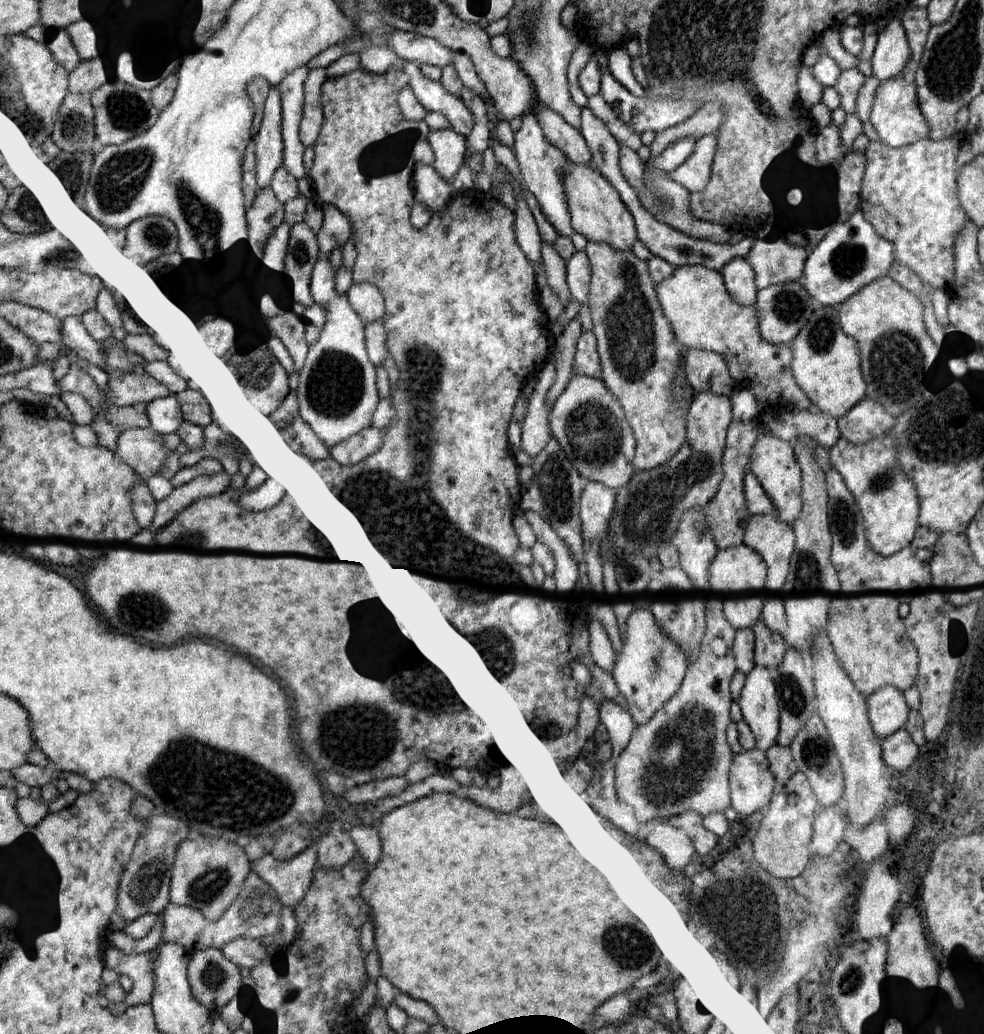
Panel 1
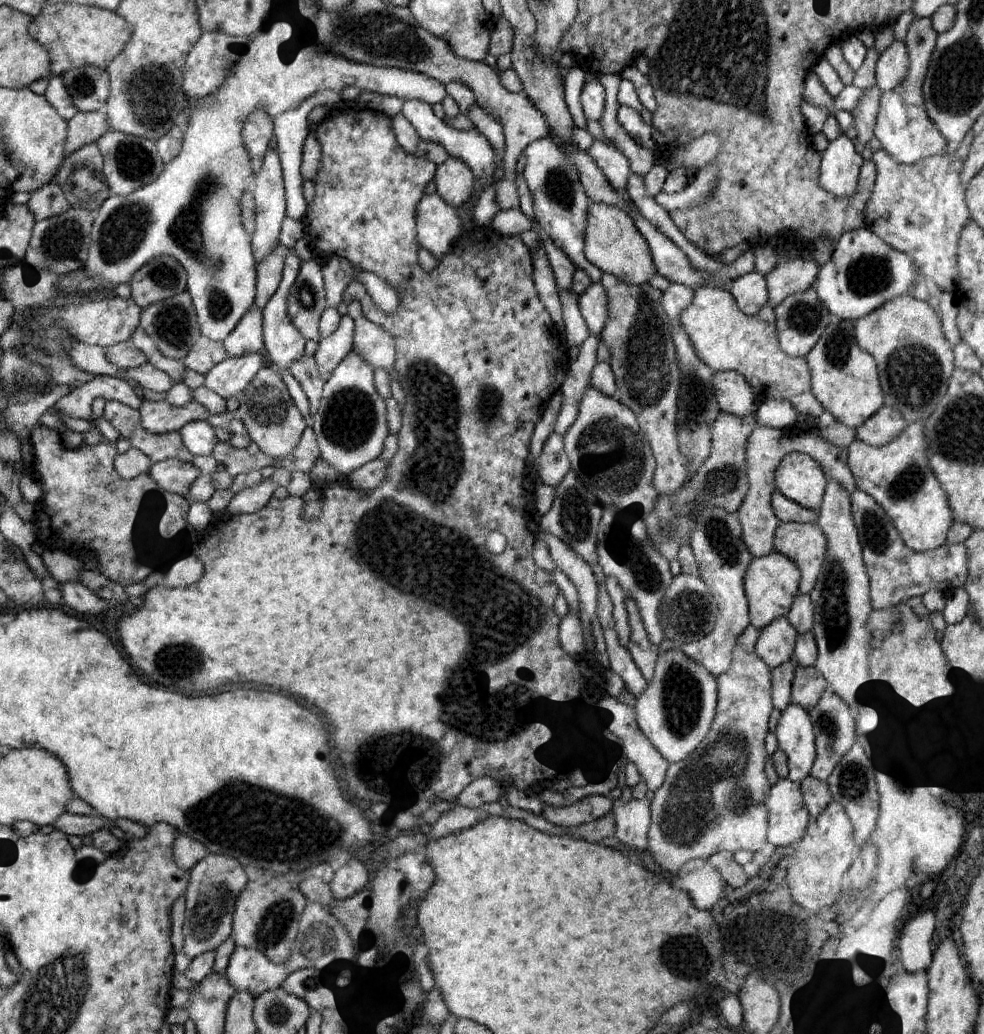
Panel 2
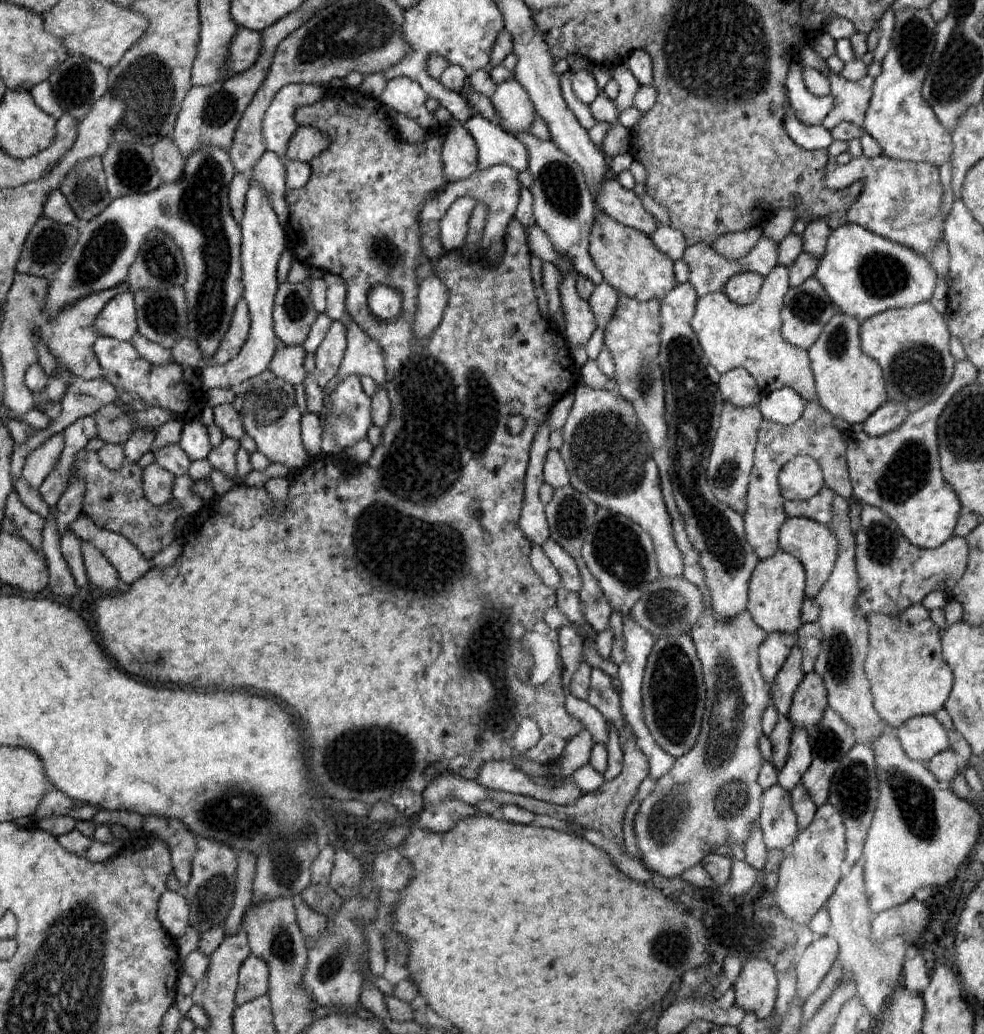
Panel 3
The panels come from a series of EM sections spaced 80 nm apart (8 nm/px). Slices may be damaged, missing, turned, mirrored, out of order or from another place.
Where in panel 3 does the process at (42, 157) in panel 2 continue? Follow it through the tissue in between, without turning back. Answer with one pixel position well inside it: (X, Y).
(23, 130)

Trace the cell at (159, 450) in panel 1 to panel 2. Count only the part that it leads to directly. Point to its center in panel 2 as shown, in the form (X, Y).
(172, 476)

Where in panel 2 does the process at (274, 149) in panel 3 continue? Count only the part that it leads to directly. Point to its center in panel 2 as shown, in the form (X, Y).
(292, 129)

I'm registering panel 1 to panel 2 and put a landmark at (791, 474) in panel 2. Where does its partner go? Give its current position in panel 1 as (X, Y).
(769, 462)

